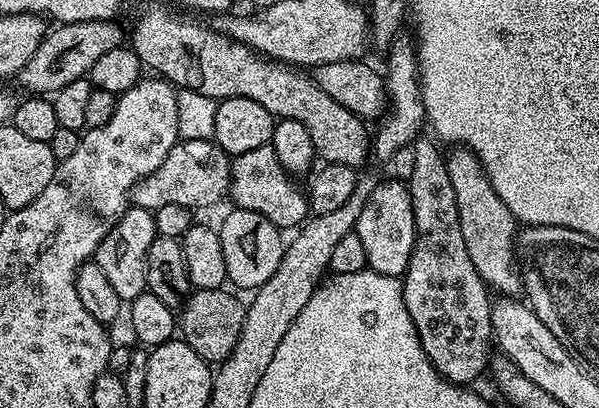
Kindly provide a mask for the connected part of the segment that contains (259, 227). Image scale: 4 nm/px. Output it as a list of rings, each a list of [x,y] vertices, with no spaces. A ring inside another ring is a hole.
[[[231,209],[223,219],[223,224],[218,224],[221,253],[227,270],[227,283],[232,288],[251,287],[258,289],[277,273],[277,265],[281,265],[281,257],[285,246],[280,228],[273,225],[261,213]],[[235,286],[235,287],[234,287]]]

